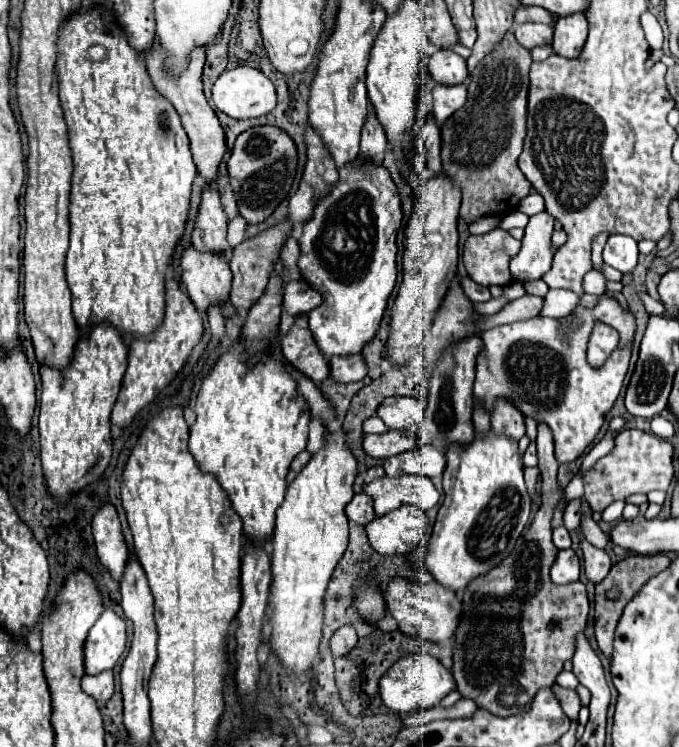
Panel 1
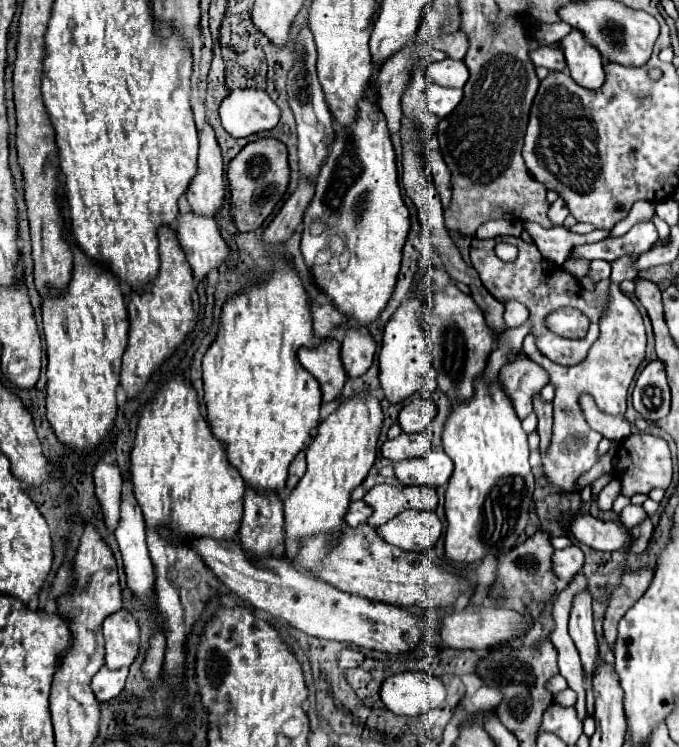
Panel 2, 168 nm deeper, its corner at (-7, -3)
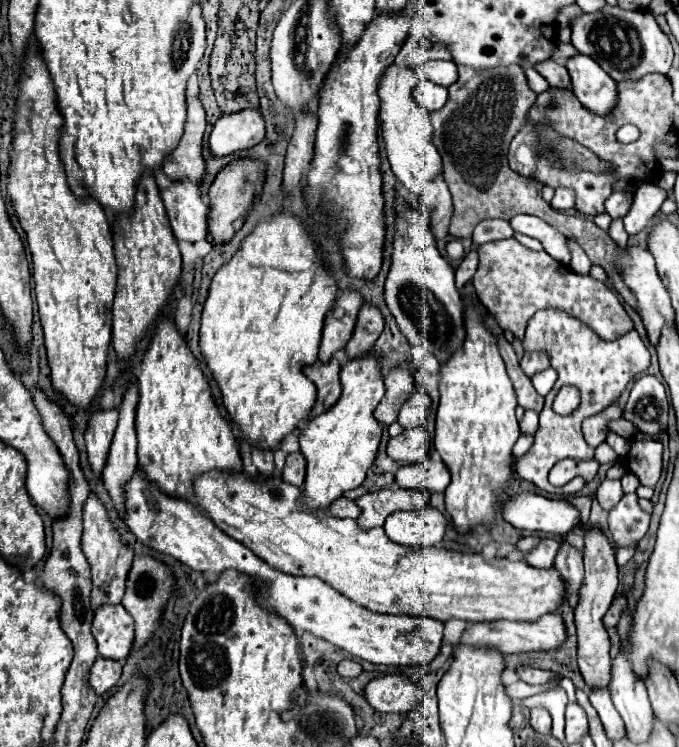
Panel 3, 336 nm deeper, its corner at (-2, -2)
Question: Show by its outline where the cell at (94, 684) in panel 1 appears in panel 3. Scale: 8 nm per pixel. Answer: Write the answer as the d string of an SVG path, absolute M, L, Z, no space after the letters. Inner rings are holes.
M102 656L96 658L92 670L90 670L90 680L88 684L92 686L92 690L102 696L104 692L108 692L110 688L116 686L116 682L120 680L122 674L122 664L116 660L106 660Z

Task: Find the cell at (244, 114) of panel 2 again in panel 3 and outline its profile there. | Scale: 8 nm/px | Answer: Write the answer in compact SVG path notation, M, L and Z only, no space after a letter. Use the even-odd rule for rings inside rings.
M244 108L244 112L222 114L210 134L210 150L216 156L234 154L264 140L266 122L260 108Z

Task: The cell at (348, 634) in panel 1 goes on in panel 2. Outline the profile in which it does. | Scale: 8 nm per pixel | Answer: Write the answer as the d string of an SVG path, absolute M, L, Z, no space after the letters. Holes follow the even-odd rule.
M343 649L341 655L339 655L339 667L345 671L345 669L353 669L357 665L361 665L365 661L363 653L361 651L355 651L355 649Z

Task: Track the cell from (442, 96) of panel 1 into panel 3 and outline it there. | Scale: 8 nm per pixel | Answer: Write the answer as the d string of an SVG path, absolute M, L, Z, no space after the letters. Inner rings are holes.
M422 78L414 88L414 98L426 112L434 112L446 104L448 90L444 86L432 84L428 78Z

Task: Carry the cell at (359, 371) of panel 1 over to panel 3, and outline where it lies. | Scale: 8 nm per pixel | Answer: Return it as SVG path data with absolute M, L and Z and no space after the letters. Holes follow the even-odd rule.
M362 304L360 312L358 312L356 328L352 332L352 338L348 340L348 344L344 348L348 354L348 360L360 358L364 352L368 352L374 346L374 342L378 340L382 328L384 328L382 314L374 306Z

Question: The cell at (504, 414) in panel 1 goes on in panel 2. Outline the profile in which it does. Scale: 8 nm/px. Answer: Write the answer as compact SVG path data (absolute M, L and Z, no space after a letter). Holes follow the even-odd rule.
M521 353L517 361L505 363L501 367L499 381L511 395L517 417L525 419L533 411L533 405L531 405L533 393L541 391L549 383L549 373Z

